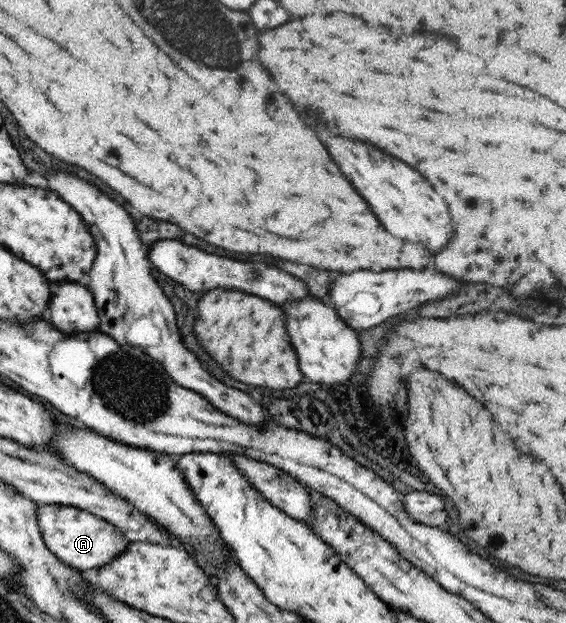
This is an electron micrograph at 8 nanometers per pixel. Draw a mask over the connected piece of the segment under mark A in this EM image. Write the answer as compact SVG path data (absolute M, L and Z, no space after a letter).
M39 505L35 511L35 518L41 539L50 553L64 566L79 572L92 568L97 570L105 566L112 558L119 556L130 543L109 522L71 506Z

